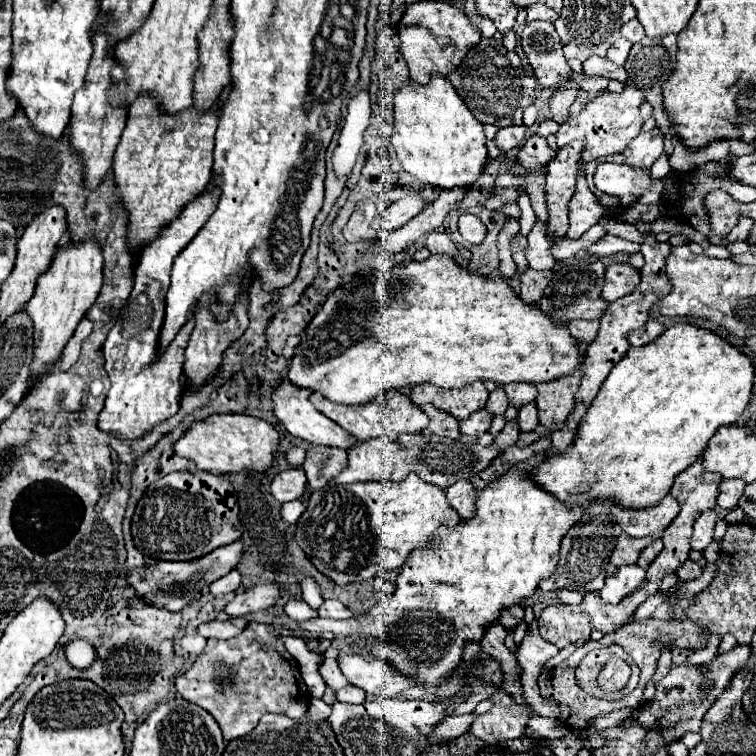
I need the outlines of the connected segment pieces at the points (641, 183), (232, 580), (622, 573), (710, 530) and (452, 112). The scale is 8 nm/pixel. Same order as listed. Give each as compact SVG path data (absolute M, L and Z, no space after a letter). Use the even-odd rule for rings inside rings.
M604 162L596 168L594 184L600 192L618 196L622 206L629 206L638 194L642 194L658 179L650 177L650 169L634 168L628 164Z
M232 570L228 572L226 576L222 576L220 580L216 580L212 586L210 586L210 594L214 598L220 598L220 600L228 600L234 596L234 592L240 588L240 574L238 570Z
M632 564L632 566L622 566L620 570L616 570L614 574L606 576L606 582L604 582L604 588L600 590L600 596L606 600L606 602L620 602L624 596L628 596L630 592L634 592L642 580L646 576L646 570L642 570L640 566Z
M706 510L700 514L700 518L694 524L694 534L692 534L692 548L694 550L704 550L714 536L714 524L718 516L714 510Z
M432 76L426 86L410 82L396 92L392 144L404 170L436 188L472 186L488 164L484 126L444 76Z

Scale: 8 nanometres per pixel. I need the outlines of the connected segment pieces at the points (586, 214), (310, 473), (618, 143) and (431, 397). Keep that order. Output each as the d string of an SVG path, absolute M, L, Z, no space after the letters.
M578 176L576 192L570 200L570 230L568 238L578 238L582 232L586 232L590 226L594 226L604 216L604 206L600 204L598 196L590 192L586 184L586 176Z
M308 444L306 446L306 462L302 464L310 488L320 490L328 484L332 476L336 476L344 464L346 464L346 452L342 448L326 448L320 444Z
M624 86L624 90L620 94L602 92L602 94L594 96L592 100L588 100L584 104L584 108L578 116L570 118L568 122L564 122L560 126L560 130L556 132L558 144L562 146L564 140L582 140L584 142L582 162L584 164L588 164L600 156L606 156L606 154L624 152L624 148L628 148L628 144L641 132L642 116L638 110L640 102L644 102L644 94L634 86Z
M472 382L464 388L450 388L450 390L436 388L432 384L420 384L420 386L416 384L412 388L410 398L418 406L430 402L436 408L452 414L454 418L464 420L472 412L484 408L484 404L488 400L488 390L484 388L482 382Z

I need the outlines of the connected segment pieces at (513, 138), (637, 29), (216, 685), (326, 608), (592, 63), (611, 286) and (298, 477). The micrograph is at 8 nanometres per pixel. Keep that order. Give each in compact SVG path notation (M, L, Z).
M510 126L510 128L500 128L496 134L496 144L502 148L502 152L508 152L512 148L518 148L526 140L526 130L528 126Z
M632 18L628 24L624 24L624 28L622 28L622 36L624 36L626 40L630 40L630 42L640 42L646 34L644 34L642 24L640 24L636 18Z
M250 622L248 628L236 638L210 638L204 652L196 658L194 666L176 678L176 688L182 698L208 710L220 724L224 740L232 740L252 732L258 720L268 712L284 714L288 718L300 718L308 708L310 694L300 676L298 662L286 652L284 644L276 640L276 632L308 636L304 632L290 632L280 626Z
M324 600L324 604L316 612L322 618L334 618L334 620L344 620L352 616L352 612L340 600Z
M592 56L588 58L584 64L584 74L586 76L604 76L604 78L610 78L610 80L618 80L618 82L626 82L628 80L628 74L622 66L616 66L612 64L610 60L606 58L598 58L598 56Z
M610 264L606 270L606 284L602 288L602 298L614 302L626 294L632 294L640 282L640 272L630 264Z
M292 468L276 474L276 478L272 480L270 492L280 504L284 504L290 500L298 500L304 492L304 486L306 486L306 476L302 468Z

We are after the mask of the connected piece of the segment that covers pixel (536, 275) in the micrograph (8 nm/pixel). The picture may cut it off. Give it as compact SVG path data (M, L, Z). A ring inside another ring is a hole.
M526 268L520 274L520 298L526 304L536 304L542 298L542 290L548 286L550 278L552 278L552 270L532 270Z

